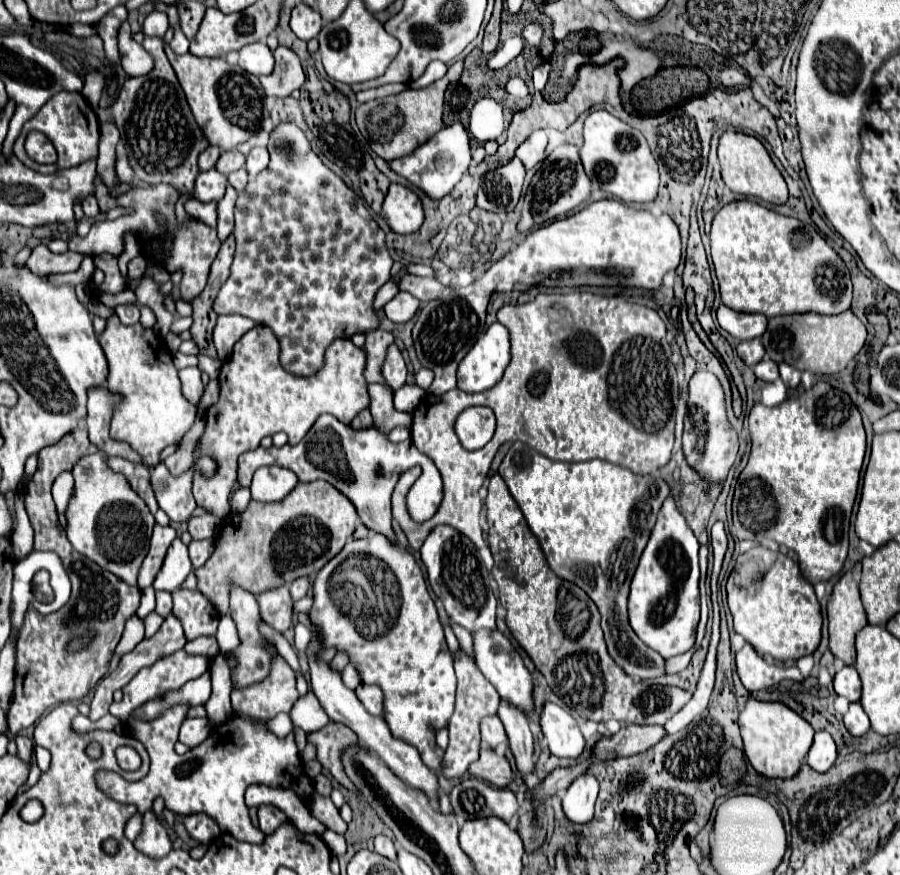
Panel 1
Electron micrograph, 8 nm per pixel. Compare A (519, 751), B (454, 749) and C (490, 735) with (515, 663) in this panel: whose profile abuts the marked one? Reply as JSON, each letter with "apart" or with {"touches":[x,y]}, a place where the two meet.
{"A":{"touches":[514,705]},"B":{"touches":[487,679]},"C":"apart"}

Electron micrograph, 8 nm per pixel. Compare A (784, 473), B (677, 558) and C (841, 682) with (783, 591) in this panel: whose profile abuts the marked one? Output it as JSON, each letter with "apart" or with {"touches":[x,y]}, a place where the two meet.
{"A":{"touches":[803,575]},"B":"apart","C":"apart"}

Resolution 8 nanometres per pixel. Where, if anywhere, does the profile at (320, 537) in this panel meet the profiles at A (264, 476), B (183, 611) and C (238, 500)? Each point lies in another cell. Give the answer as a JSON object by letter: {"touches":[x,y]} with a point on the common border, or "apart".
{"A":{"touches":[278,500]},"B":{"touches":[204,595]},"C":{"touches":[243,511]}}

